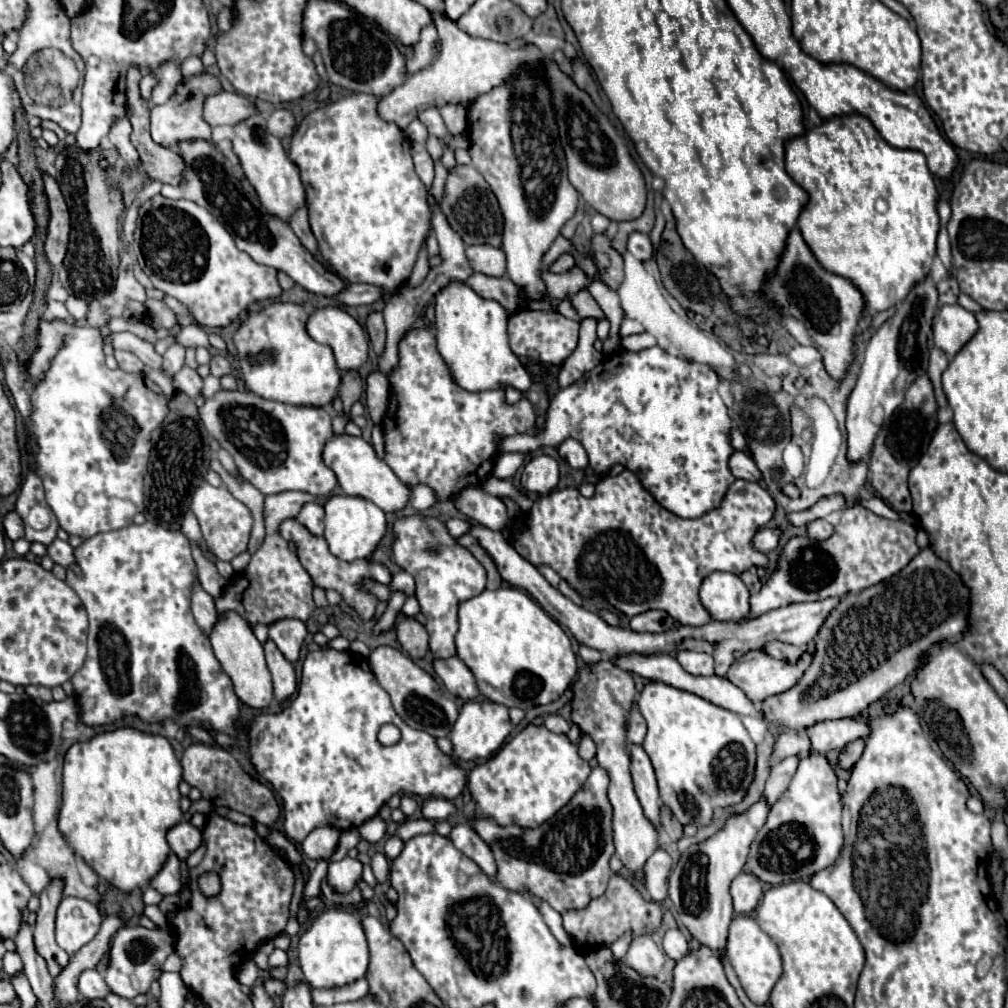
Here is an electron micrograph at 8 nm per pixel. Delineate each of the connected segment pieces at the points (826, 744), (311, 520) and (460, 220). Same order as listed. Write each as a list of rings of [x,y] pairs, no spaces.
[[[836,719],[836,721],[820,721],[806,729],[806,735],[810,739],[812,751],[828,753],[832,749],[842,749],[846,743],[852,743],[862,735],[868,737],[868,725],[858,723],[854,719]]]
[[[316,501],[304,503],[296,519],[304,527],[308,527],[310,533],[314,533],[314,535],[322,535],[324,533],[324,507],[320,503],[316,503]]]
[[[456,165],[448,171],[444,197],[440,201],[440,209],[446,215],[450,227],[460,235],[466,245],[502,245],[502,213],[496,201],[496,195],[490,191],[486,179],[472,165]]]

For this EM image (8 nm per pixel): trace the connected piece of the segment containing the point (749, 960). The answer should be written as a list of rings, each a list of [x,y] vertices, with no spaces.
[[[738,915],[732,919],[728,929],[728,941],[726,941],[726,955],[740,979],[740,985],[744,987],[746,995],[758,1003],[766,1005],[772,993],[772,987],[782,975],[782,959],[778,953],[776,943],[760,929],[760,925],[750,915]]]

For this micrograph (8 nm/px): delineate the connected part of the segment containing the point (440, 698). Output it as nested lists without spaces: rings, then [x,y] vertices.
[[[376,647],[370,657],[368,657],[370,669],[376,677],[376,681],[380,683],[380,687],[390,695],[392,705],[396,709],[396,713],[414,729],[426,731],[432,737],[448,737],[452,725],[458,719],[458,707],[454,705],[452,699],[448,699],[440,687],[436,685],[436,681],[422,671],[408,655],[404,655],[402,651],[394,649],[394,647]]]

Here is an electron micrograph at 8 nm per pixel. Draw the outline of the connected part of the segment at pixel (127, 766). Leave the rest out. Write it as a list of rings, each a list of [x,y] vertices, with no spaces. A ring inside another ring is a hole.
[[[116,729],[100,733],[86,743],[74,743],[64,757],[64,783],[58,831],[74,849],[74,853],[82,857],[112,887],[124,893],[144,889],[168,859],[168,829],[182,821],[182,795],[178,791],[180,781],[180,761],[176,759],[170,743],[160,735],[146,735],[136,729]]]

